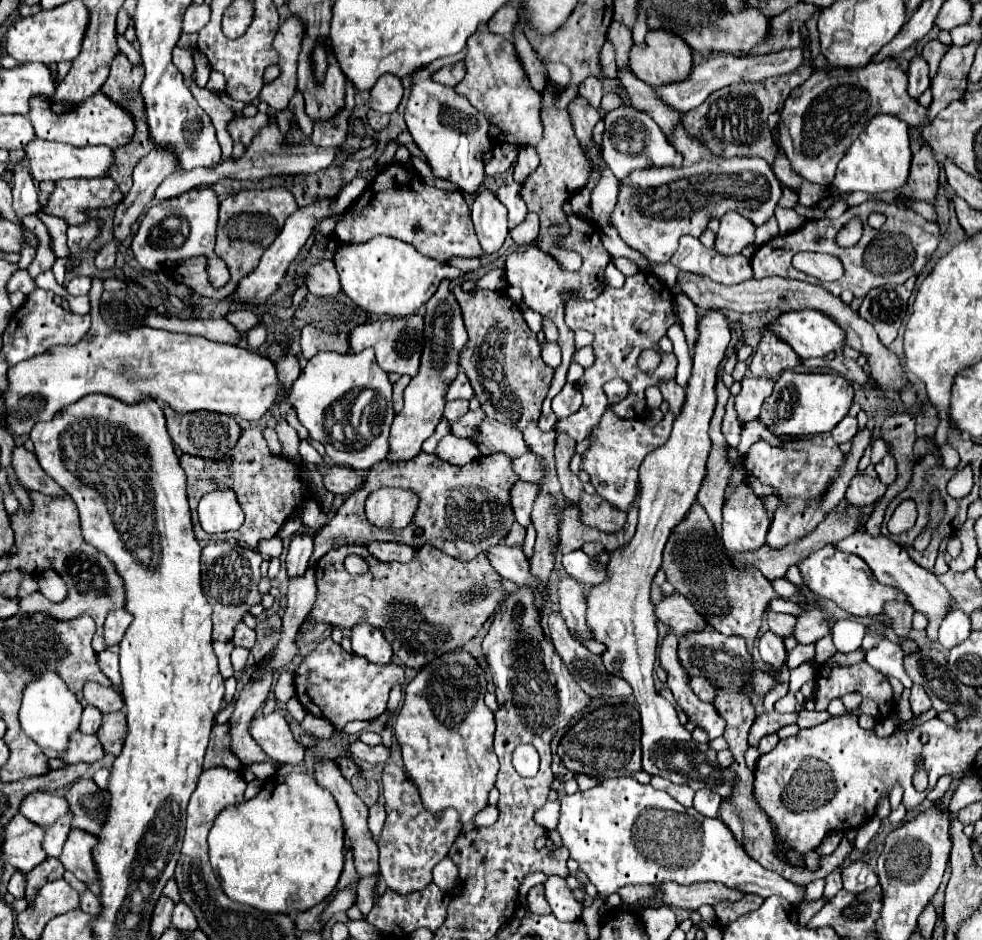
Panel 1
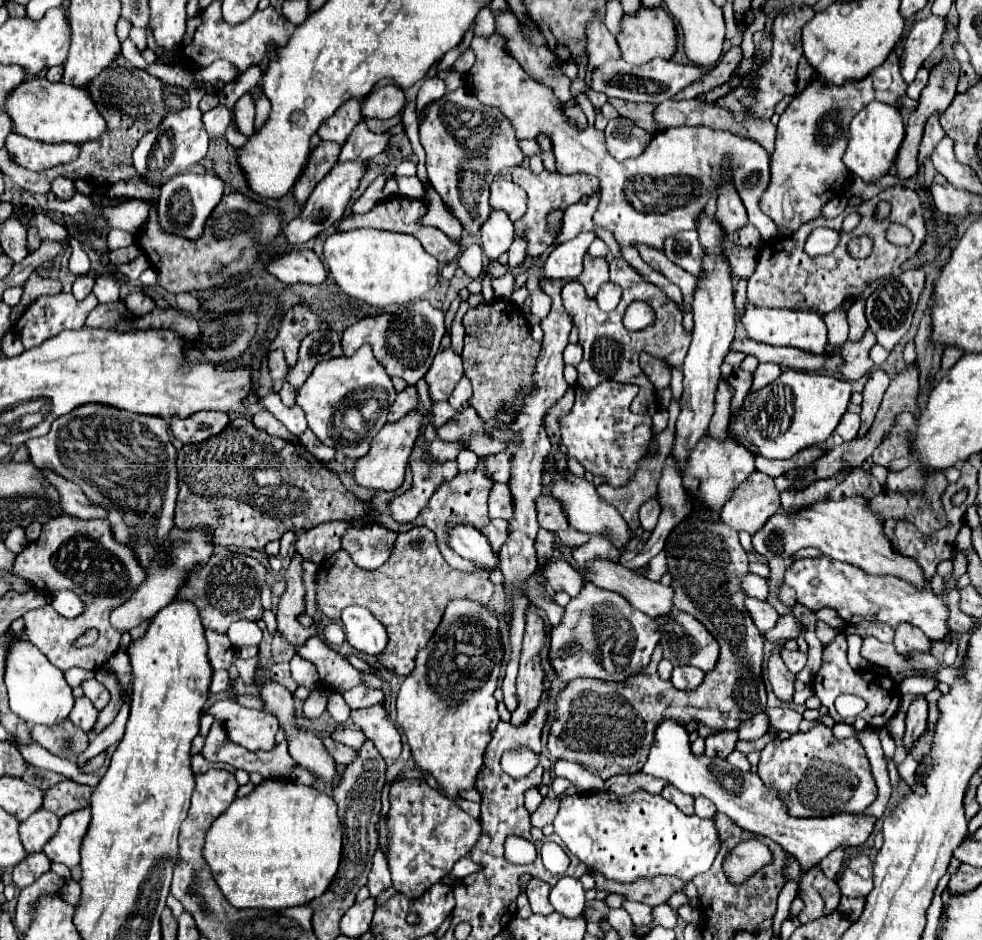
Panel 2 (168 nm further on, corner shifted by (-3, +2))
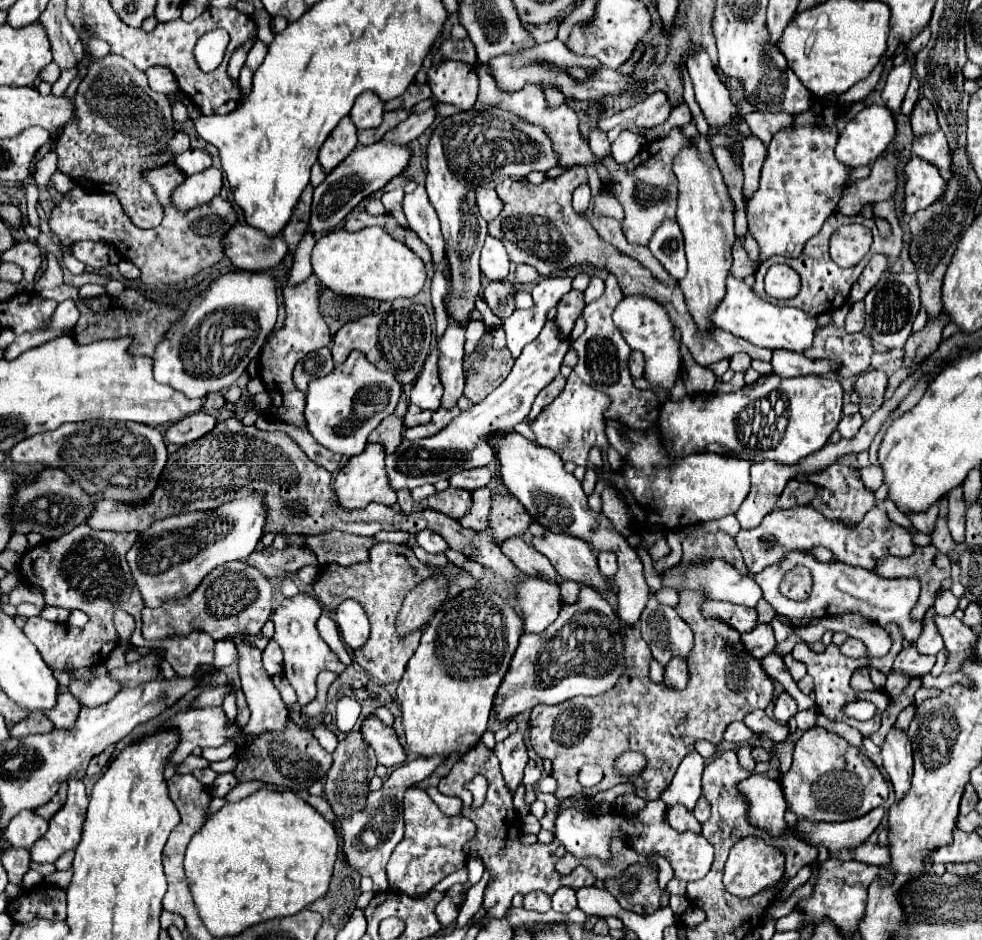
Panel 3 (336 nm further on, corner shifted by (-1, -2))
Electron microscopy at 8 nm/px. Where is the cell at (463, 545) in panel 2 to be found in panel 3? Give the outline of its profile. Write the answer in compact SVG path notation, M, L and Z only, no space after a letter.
M422 530L422 532L418 532L418 534L416 534L416 540L418 540L418 544L420 544L426 552L430 552L430 554L446 554L446 550L448 550L448 542L446 542L440 534L436 534L436 532L432 532L432 530Z

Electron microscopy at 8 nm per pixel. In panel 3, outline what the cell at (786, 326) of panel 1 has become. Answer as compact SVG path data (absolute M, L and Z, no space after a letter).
M734 276L726 280L726 298L724 302L720 302L720 308L712 314L712 320L718 328L734 336L740 336L754 346L770 350L792 350L792 352L808 350L814 342L814 334L818 328L814 316L798 308L774 306L762 298L756 298L756 294L752 294L752 288L746 286L744 280L738 280Z

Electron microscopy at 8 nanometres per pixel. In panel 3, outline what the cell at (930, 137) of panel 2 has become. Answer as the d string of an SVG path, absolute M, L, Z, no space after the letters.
M920 98L914 112L912 112L912 130L914 130L916 138L920 138L922 134L932 134L932 132L940 130L938 120L936 120L936 112L926 98Z

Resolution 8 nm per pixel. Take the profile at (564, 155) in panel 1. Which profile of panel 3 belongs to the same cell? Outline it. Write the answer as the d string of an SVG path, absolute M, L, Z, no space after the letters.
M582 166L568 170L558 178L552 178L552 180L546 178L542 184L530 184L526 178L524 180L504 178L496 186L496 192L504 198L506 208L504 208L504 214L500 214L500 218L494 218L488 224L488 234L504 242L506 252L514 264L530 264L540 272L540 276L560 274L568 266L576 266L576 264L606 266L608 272L616 274L624 294L644 294L646 298L656 300L668 310L670 320L682 332L682 342L690 348L692 358L702 366L710 366L722 358L732 358L736 352L746 352L750 358L760 358L764 362L772 360L772 350L752 346L750 342L744 342L742 338L736 338L718 328L714 328L712 338L706 338L706 340L696 338L696 324L692 322L692 316L686 310L682 290L680 288L672 290L656 282L652 274L644 270L636 260L620 254L614 246L604 242L598 236L598 232L592 230L592 224L586 218L580 218L574 214L572 192L582 184L588 184L588 172Z

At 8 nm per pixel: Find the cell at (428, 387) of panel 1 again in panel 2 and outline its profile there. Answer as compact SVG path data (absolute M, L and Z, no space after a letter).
M418 412L408 414L406 418L402 418L400 422L394 424L386 424L374 438L372 438L372 446L368 450L368 454L364 458L358 458L352 470L354 482L362 488L368 490L386 490L386 492L394 492L402 486L404 482L404 470L408 466L408 456L412 452L412 446L418 438L418 430L420 430L420 422L422 416Z

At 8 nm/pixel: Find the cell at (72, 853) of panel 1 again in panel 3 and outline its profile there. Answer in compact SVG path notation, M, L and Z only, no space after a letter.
M72 778L68 782L66 804L52 816L48 832L30 848L32 862L54 864L64 852L74 850L76 844L80 842L86 808L88 808L86 786L80 778Z

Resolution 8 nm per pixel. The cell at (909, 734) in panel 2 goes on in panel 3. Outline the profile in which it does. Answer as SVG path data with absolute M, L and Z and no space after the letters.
M896 726L890 728L882 744L882 760L884 770L894 784L896 798L902 798L902 794L908 792L912 780L912 740L906 730Z

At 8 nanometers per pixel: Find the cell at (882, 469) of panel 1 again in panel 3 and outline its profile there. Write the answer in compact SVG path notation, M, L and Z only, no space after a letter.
M930 506L928 510L924 512L910 512L908 518L912 520L912 524L924 532L924 534L930 534L932 528L934 528L934 522L936 522L936 516L938 516L938 508L936 506Z

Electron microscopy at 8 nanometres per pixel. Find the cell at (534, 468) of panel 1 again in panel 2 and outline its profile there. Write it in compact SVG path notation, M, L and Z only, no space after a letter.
M508 452L490 454L482 462L486 464L486 474L490 474L494 482L508 482L510 478L510 454Z

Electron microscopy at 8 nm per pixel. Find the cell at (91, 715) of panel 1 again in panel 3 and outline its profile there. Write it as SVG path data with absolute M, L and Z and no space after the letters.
M60 692L60 702L56 704L56 710L48 710L48 718L54 722L56 728L68 730L76 724L80 714L80 702L70 692Z

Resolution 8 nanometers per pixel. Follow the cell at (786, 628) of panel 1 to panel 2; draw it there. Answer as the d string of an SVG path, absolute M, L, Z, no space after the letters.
M746 598L746 610L750 612L754 624L758 626L760 632L772 630L776 620L778 620L778 612L764 600L756 600L756 598Z

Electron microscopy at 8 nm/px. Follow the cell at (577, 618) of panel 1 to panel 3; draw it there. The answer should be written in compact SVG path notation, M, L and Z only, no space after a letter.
M508 538L502 542L502 550L504 554L508 554L508 558L528 576L534 578L544 578L552 584L558 584L558 572L554 570L554 566L548 562L548 558L544 558L544 554L540 554L538 550L534 550L530 544L526 544L522 538Z

